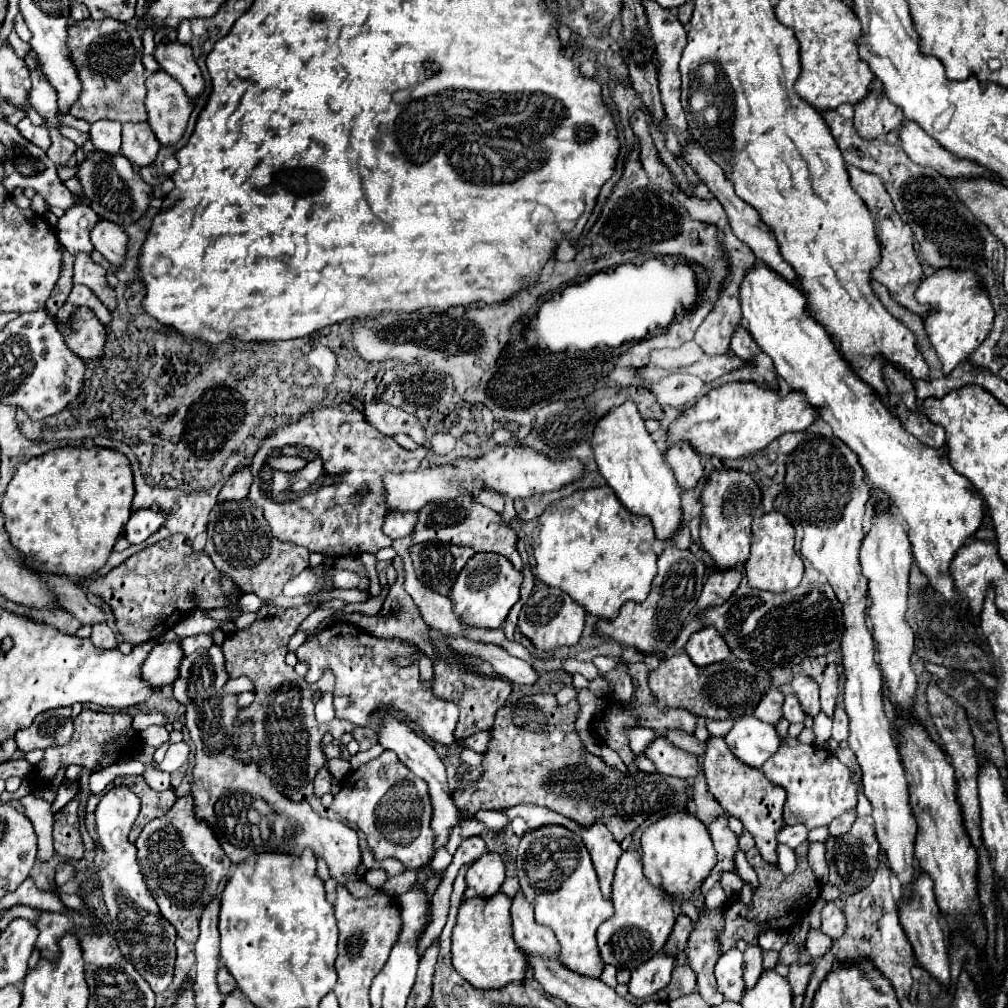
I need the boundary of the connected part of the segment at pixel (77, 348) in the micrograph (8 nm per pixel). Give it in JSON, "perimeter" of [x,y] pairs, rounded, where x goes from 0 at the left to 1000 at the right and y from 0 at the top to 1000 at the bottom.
{"perimeter":[[[76,307],[76,311],[70,314],[70,324],[74,328],[72,332],[64,334],[66,342],[82,356],[100,356],[106,338],[106,328],[98,320],[98,316],[94,316],[90,307]]]}

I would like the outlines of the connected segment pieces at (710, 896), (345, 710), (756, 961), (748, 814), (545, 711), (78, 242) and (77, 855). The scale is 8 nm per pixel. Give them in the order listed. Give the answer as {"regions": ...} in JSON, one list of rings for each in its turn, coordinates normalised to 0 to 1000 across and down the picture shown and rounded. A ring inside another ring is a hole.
{"regions":[[[[709,878],[703,886],[701,886],[701,890],[699,890],[699,898],[701,900],[715,900],[715,898],[719,898],[721,896],[721,888],[719,888],[719,884],[715,882],[715,878]]],[[[330,618],[316,632],[305,632],[305,636],[297,642],[295,652],[307,658],[305,674],[313,676],[320,666],[328,666],[332,670],[332,686],[330,686],[330,701],[332,711],[344,713],[350,719],[362,721],[366,717],[366,709],[378,699],[386,699],[394,705],[402,705],[430,735],[447,739],[451,735],[449,725],[453,719],[455,703],[451,697],[441,697],[428,688],[428,678],[420,678],[414,662],[414,650],[410,642],[402,640],[396,634],[376,634],[370,632],[348,618]],[[390,652],[408,652],[410,660],[394,662]]],[[[741,938],[739,945],[737,945],[739,953],[737,953],[737,971],[739,971],[739,979],[747,979],[753,971],[753,967],[757,965],[757,941],[753,938]]],[[[717,731],[703,733],[701,735],[701,747],[697,749],[697,767],[701,773],[703,787],[711,793],[711,797],[725,809],[731,811],[739,824],[743,824],[751,836],[751,842],[755,850],[761,856],[771,856],[771,826],[777,822],[777,799],[779,799],[779,785],[777,781],[769,781],[753,763],[741,761],[729,753],[721,739],[717,737]]],[[[521,689],[511,697],[503,697],[497,701],[495,709],[491,709],[491,719],[485,725],[487,735],[479,749],[479,771],[461,783],[451,785],[449,795],[459,811],[469,811],[473,805],[491,805],[503,803],[517,797],[533,797],[535,801],[549,803],[576,820],[586,820],[590,814],[598,814],[612,834],[626,828],[642,811],[648,807],[664,807],[670,795],[670,805],[686,805],[686,775],[664,771],[656,767],[638,767],[630,761],[624,761],[622,769],[602,761],[594,751],[584,749],[570,727],[570,711],[572,711],[572,695],[563,699],[555,699],[549,689]]],[[[84,203],[78,205],[70,205],[70,209],[64,209],[64,213],[59,217],[55,231],[59,241],[70,251],[92,251],[92,241],[88,237],[90,227],[96,221],[96,211]]],[[[78,791],[70,793],[59,807],[55,807],[53,818],[55,846],[66,854],[82,852],[82,832],[78,826]]]]}

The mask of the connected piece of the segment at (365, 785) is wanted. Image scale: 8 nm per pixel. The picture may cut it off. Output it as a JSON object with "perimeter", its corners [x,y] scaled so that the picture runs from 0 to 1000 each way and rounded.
{"perimeter":[[[380,745],[374,753],[358,759],[340,777],[332,789],[330,805],[346,818],[358,822],[372,850],[396,852],[405,863],[413,863],[430,852],[432,826],[428,822],[428,791],[424,777],[410,769],[406,761],[388,745]]]}

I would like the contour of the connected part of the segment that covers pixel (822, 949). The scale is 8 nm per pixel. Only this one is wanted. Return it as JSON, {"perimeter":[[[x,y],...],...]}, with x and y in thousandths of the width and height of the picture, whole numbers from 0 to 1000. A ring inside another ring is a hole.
{"perimeter":[[[805,922],[801,926],[801,943],[805,947],[805,953],[809,953],[809,951],[813,953],[824,941],[824,938],[826,938],[826,932],[820,930],[818,926],[814,926],[813,922]]]}

